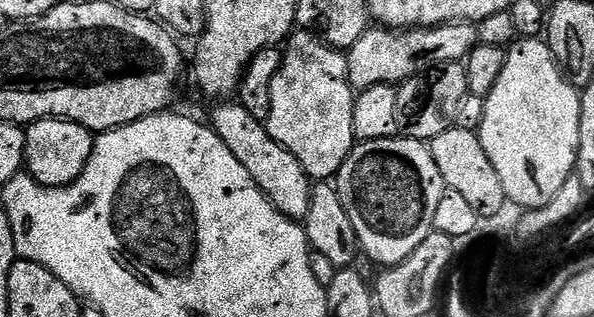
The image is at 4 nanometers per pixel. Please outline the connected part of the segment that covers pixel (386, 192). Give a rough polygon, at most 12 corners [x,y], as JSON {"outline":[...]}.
{"outline":[[424,141],[356,143],[337,187],[361,252],[403,264],[445,190]]}

